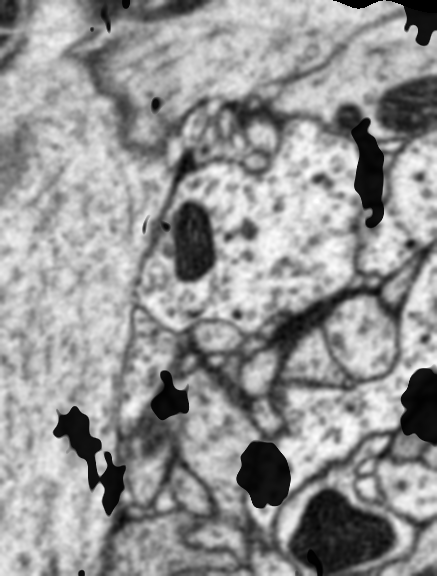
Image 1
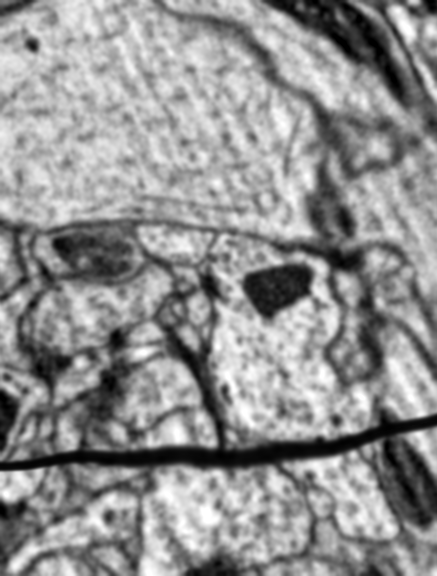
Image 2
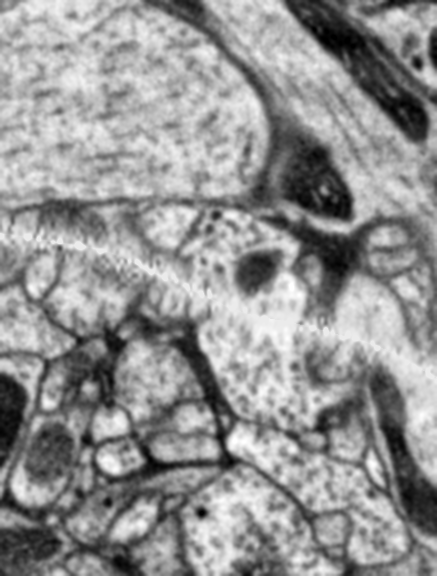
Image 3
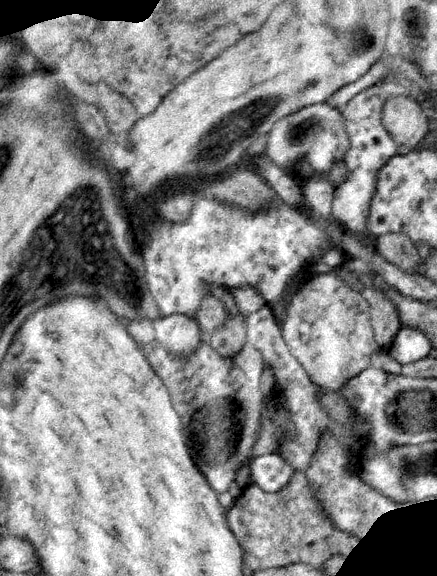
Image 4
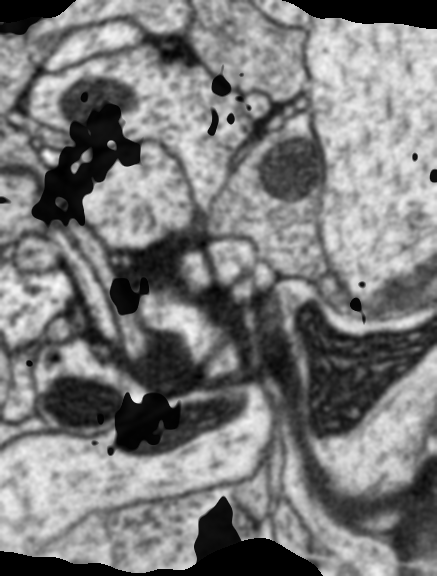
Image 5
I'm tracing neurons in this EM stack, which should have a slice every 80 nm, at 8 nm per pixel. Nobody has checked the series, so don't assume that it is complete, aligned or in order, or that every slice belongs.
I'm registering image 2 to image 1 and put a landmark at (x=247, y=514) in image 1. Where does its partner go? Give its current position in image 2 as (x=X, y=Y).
(x=7, y=333)

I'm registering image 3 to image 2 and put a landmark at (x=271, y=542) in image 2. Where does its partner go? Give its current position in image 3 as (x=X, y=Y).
(x=276, y=571)

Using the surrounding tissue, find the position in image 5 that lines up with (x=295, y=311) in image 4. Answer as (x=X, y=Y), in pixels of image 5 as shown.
(x=159, y=221)

